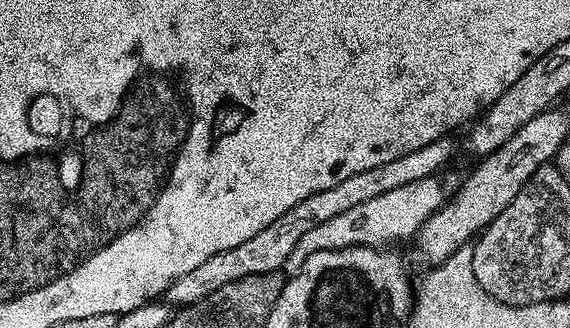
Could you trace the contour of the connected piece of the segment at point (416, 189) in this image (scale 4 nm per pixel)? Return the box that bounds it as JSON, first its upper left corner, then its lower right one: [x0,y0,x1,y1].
[282,178,445,273]

